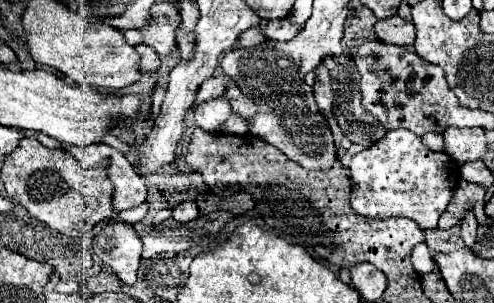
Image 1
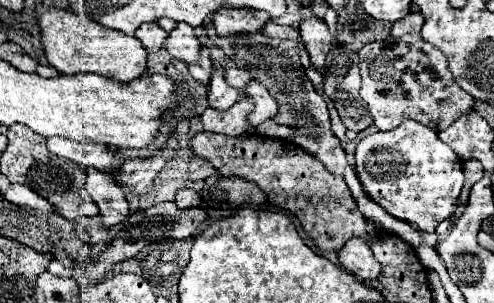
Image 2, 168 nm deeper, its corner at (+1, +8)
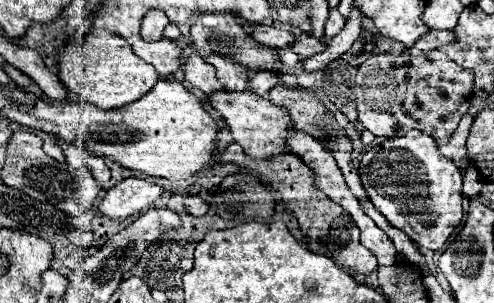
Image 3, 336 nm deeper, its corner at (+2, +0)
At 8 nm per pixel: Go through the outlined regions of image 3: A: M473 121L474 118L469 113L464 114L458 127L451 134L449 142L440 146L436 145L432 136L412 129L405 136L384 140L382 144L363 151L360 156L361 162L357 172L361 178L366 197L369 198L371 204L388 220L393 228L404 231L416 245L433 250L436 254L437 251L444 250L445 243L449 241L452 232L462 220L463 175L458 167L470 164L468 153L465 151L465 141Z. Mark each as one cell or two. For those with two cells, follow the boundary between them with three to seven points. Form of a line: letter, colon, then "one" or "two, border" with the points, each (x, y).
A: two, border (439, 146), (438, 149), (449, 157), (457, 167)

